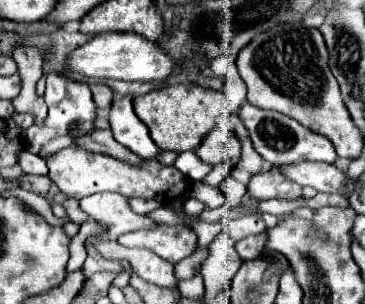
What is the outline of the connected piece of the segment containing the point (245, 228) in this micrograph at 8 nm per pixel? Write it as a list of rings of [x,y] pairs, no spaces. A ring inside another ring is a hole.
[[[258,215],[232,219],[232,221],[228,221],[224,227],[230,227],[230,229],[228,229],[228,233],[232,235],[232,239],[234,239],[234,241],[240,241],[240,239],[244,239],[244,237],[248,237],[248,235],[258,235],[258,233],[262,233],[262,231],[266,229],[266,225],[264,221],[262,221],[262,217]]]

